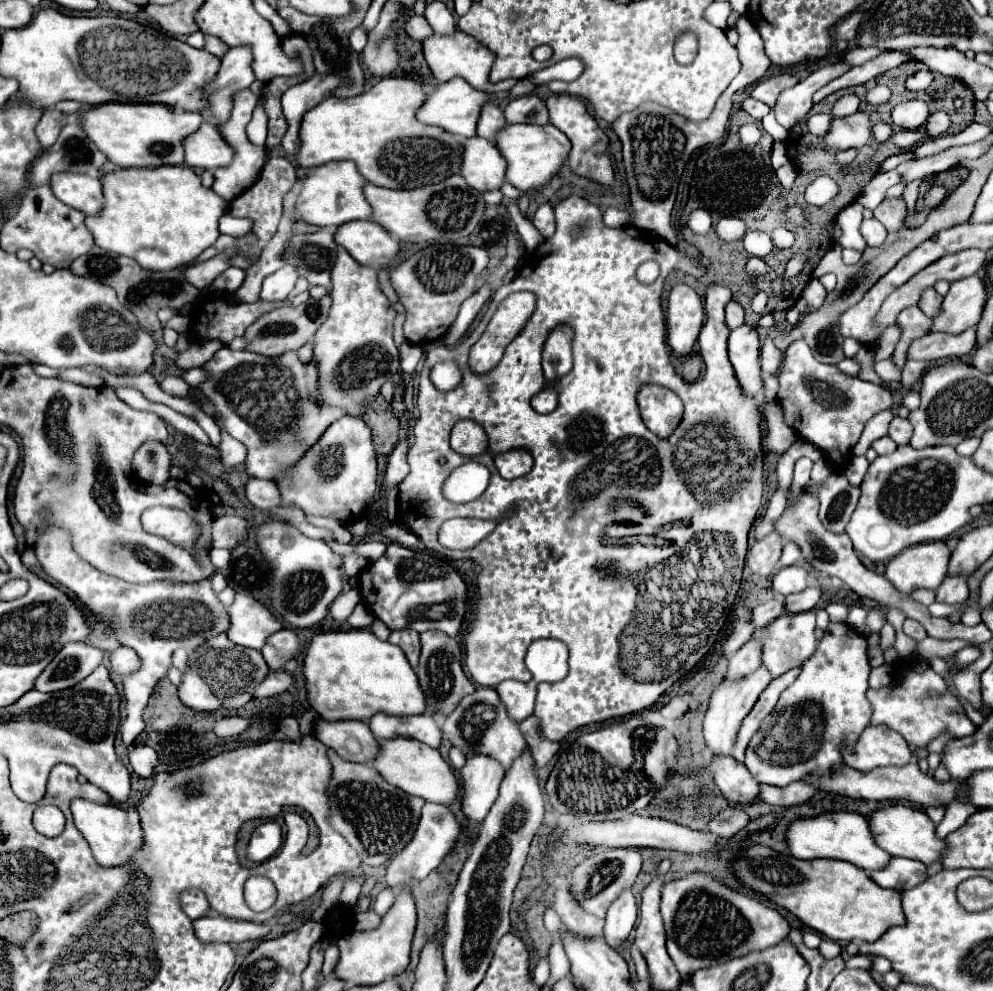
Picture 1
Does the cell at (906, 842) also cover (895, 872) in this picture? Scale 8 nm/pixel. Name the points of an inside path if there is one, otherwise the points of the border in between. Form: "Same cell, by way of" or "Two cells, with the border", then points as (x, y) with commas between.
Two cells, with the border (892, 857), (910, 858), (911, 860), (918, 860), (919, 862), (923, 862), (923, 864), (926, 864), (928, 866)

